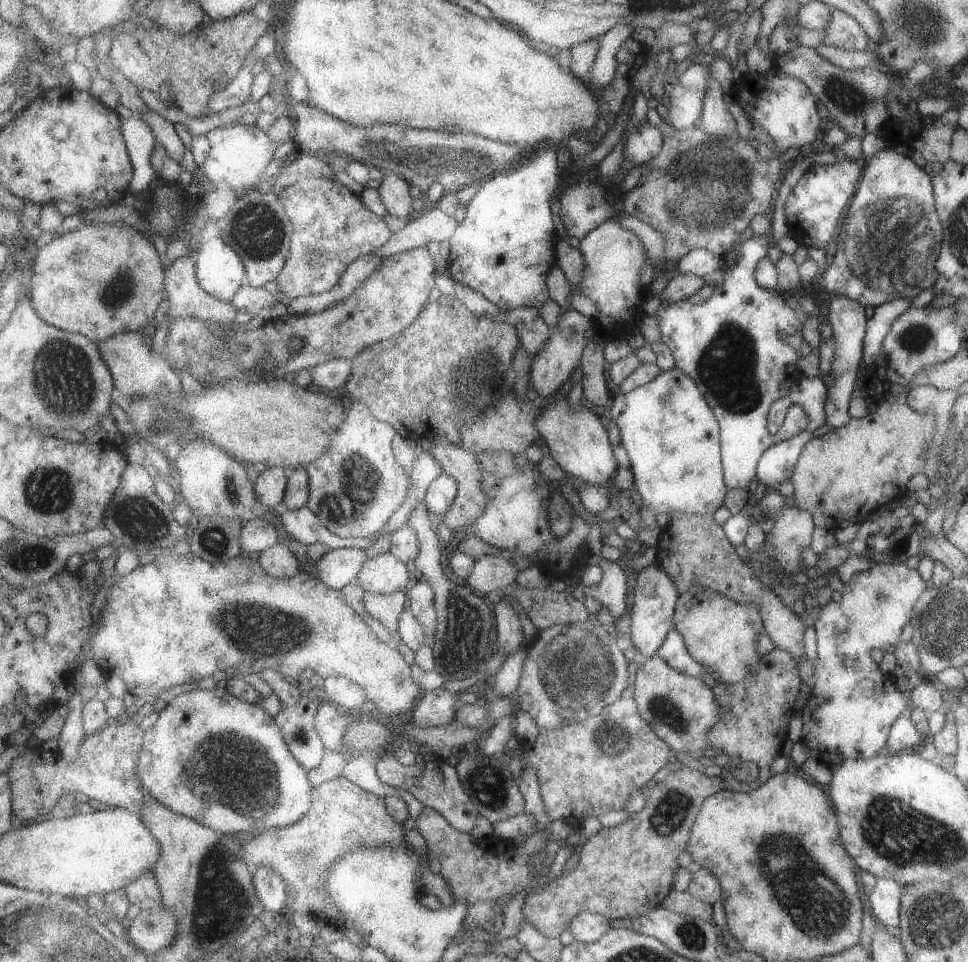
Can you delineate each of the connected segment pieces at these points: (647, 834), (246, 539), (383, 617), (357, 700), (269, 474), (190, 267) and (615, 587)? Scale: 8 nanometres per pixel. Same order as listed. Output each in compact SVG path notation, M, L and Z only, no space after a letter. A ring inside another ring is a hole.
M675 763L668 770L665 778L659 782L654 780L649 789L647 806L639 814L635 814L625 824L605 828L593 838L589 838L585 846L581 848L579 864L573 872L550 880L547 886L539 888L525 898L521 908L523 921L532 924L545 936L555 938L569 930L572 925L571 920L579 912L589 910L589 912L601 912L613 918L627 918L627 916L639 916L639 914L643 916L663 904L663 900L671 892L673 876L679 870L679 856L685 852L685 846L691 838L691 826L695 824L697 814L700 814L701 807L707 798L725 790L725 782L723 778L711 778L699 770Z
M265 518L246 522L240 532L240 545L248 555L257 556L277 543L278 530Z
M401 589L396 593L382 595L369 591L363 592L365 610L382 623L393 638L397 637L398 622L401 613L405 610L405 604L407 604L405 591L405 589Z
M344 676L327 677L322 687L328 696L327 700L345 708L353 708L354 713L355 708L360 708L368 700L366 690L359 683Z
M277 466L267 468L254 483L254 491L260 502L275 510L282 509L287 489L285 470L277 468Z
M188 255L168 261L165 270L164 289L170 302L169 318L195 317L207 323L236 324L238 312L233 304L230 301L222 301L201 288L196 275L196 262L193 262Z
M602 559L599 566L603 570L602 579L592 587L583 587L585 596L593 596L602 607L613 616L621 618L627 612L627 576L623 564Z

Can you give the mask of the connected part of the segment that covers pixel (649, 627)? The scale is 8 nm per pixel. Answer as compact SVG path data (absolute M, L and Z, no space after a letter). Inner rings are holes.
M655 560L643 567L636 576L635 602L631 612L631 625L629 638L633 645L637 646L637 650L645 656L655 656L655 652L659 650L661 642L665 642L669 632L675 628L673 614L676 611L676 604L680 597L680 590L676 582L668 575L668 572L660 566ZM645 586L653 586L653 594L645 594Z

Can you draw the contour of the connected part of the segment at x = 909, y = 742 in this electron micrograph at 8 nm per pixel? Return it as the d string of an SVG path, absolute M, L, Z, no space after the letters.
M905 708L893 719L884 746L889 754L901 753L916 750L925 739L925 736L915 730L910 719L910 710Z

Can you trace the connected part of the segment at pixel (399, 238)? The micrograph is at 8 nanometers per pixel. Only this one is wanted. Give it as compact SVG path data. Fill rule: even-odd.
M428 205L419 216L413 216L405 227L395 233L387 245L377 249L375 254L385 259L419 246L426 246L430 239L439 243L443 240L449 241L457 227L454 216L445 214L437 206L431 208Z

